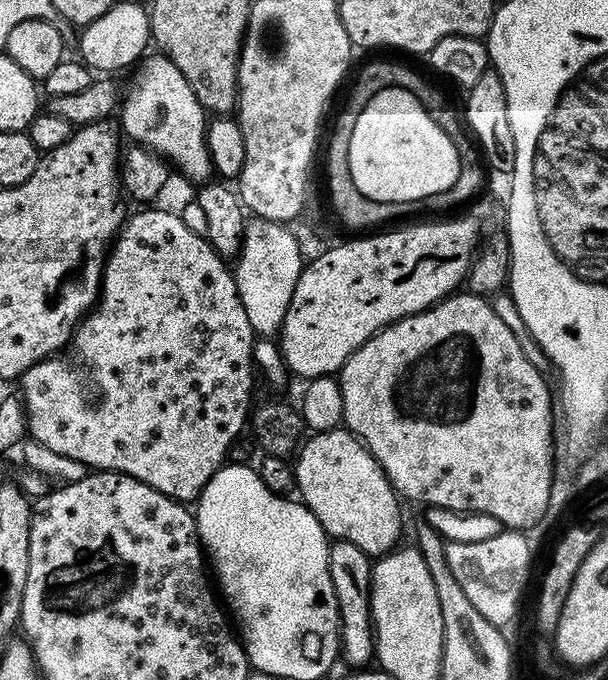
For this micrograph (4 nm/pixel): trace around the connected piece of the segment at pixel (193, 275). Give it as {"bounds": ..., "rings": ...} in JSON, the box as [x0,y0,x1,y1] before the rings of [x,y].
{"bounds":[19,206,254,502],"rings":[[[148,206],[145,212],[136,212],[127,217],[123,228],[116,234],[112,242],[107,260],[104,262],[104,276],[100,280],[100,294],[98,303],[89,311],[88,315],[76,325],[74,345],[80,355],[82,363],[88,367],[88,376],[96,387],[96,400],[88,400],[88,392],[78,377],[72,376],[68,380],[68,388],[64,388],[64,380],[60,375],[64,372],[64,364],[60,358],[49,358],[34,368],[28,368],[19,377],[19,391],[29,400],[44,400],[44,420],[48,423],[48,437],[46,443],[50,450],[65,455],[66,458],[76,459],[88,470],[101,472],[121,472],[138,482],[146,482],[146,486],[154,486],[162,494],[172,500],[192,502],[199,497],[200,492],[210,482],[212,475],[219,468],[224,467],[229,459],[228,451],[232,443],[245,430],[246,421],[250,415],[252,398],[252,370],[254,363],[252,348],[254,333],[250,326],[250,318],[246,318],[246,306],[242,306],[242,298],[238,294],[236,277],[233,269],[226,260],[216,253],[214,246],[201,233],[190,230],[187,219],[183,215],[175,216],[164,208]]]}

